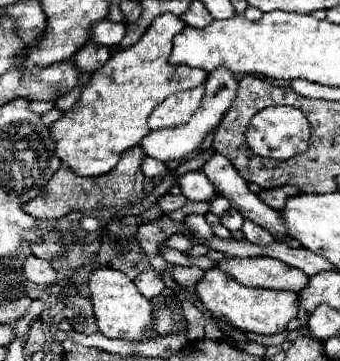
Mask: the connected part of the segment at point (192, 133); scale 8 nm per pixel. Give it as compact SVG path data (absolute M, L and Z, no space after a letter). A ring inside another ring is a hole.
M215 72L215 74L211 74L207 78L207 82L205 82L205 98L203 98L203 104L199 108L199 112L195 112L195 116L191 116L191 120L187 124L149 132L141 140L141 148L145 150L147 156L157 158L161 162L169 162L169 160L175 160L175 158L191 156L193 152L199 150L203 138L221 122L225 112L231 108L231 102L235 98L235 90L237 90L237 78L231 76L231 72Z

